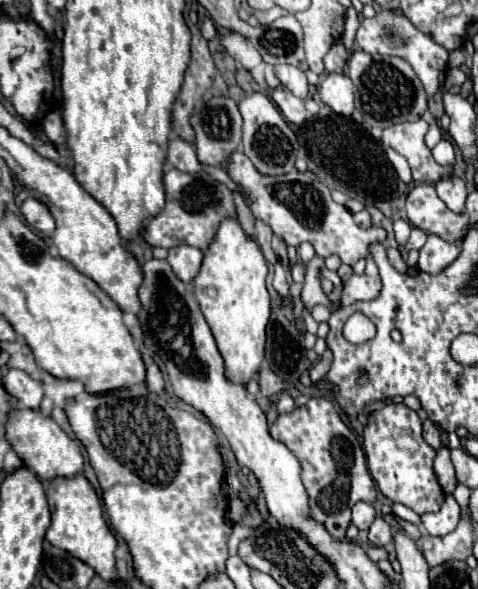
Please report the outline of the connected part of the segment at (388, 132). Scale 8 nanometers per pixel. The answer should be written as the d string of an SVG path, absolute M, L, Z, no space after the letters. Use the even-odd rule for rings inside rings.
M418 119L418 121L406 121L406 123L398 123L398 125L390 125L384 129L382 133L382 143L386 147L392 147L396 149L400 155L404 155L412 167L412 177L414 177L414 183L436 183L440 181L442 177L450 177L454 175L454 165L440 165L434 161L432 157L432 151L426 147L424 143L424 135L428 131L428 123L424 119Z

